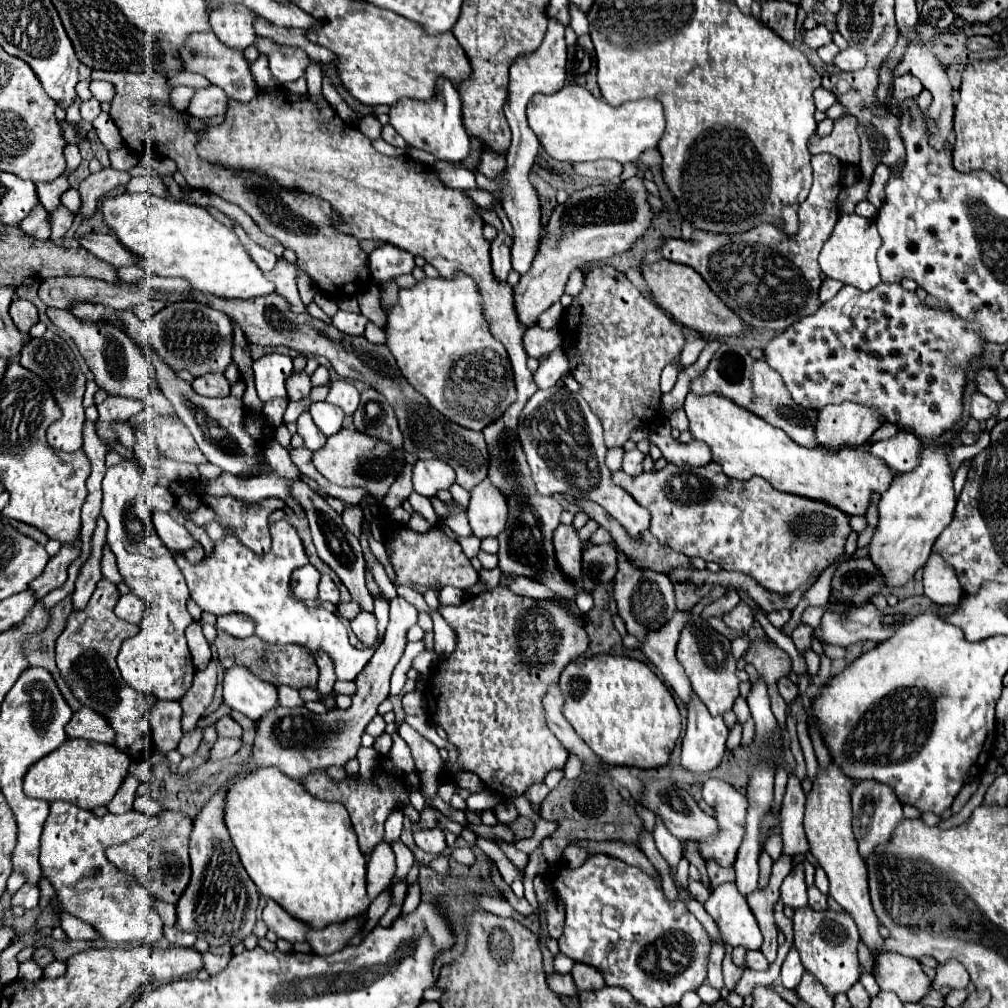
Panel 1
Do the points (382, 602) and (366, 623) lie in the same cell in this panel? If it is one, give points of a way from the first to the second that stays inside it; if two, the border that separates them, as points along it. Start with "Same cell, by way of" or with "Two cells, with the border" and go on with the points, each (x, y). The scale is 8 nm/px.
Two cells, with the border (373, 612), (378, 621), (377, 629), (379, 640)

